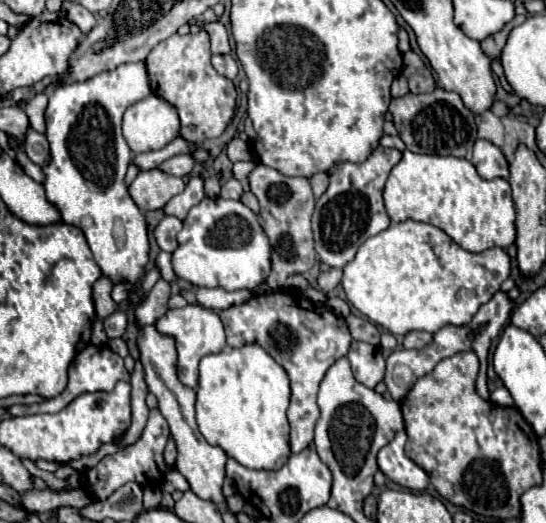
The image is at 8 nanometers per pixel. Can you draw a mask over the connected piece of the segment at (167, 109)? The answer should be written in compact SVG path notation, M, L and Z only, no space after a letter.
M147 95L125 111L123 137L133 153L163 149L179 137L177 111L161 97Z

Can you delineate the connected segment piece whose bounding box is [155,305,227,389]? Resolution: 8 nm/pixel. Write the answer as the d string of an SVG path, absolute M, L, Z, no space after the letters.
M185 305L183 309L169 309L163 317L155 321L155 329L159 333L169 335L175 341L177 349L177 377L183 385L195 389L199 379L199 361L205 355L217 353L225 349L225 331L219 319L219 313L201 305Z

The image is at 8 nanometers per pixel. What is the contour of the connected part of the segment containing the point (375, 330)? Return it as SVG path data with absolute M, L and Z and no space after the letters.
M349 315L347 317L347 325L351 329L351 335L353 339L357 341L367 341L371 345L379 345L379 337L381 337L381 331L377 325L373 325L371 321L367 319L361 319L361 317L355 317L355 315Z

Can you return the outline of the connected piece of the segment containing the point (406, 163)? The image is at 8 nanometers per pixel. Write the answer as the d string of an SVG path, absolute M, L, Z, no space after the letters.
M405 151L403 159L393 167L387 179L383 199L391 221L399 223L413 219L413 221L431 223L443 229L457 245L461 245L467 251L479 253L489 247L509 247L511 243L515 243L515 209L513 209L509 183L505 179L491 179L491 181L481 179L473 163L467 159Z

